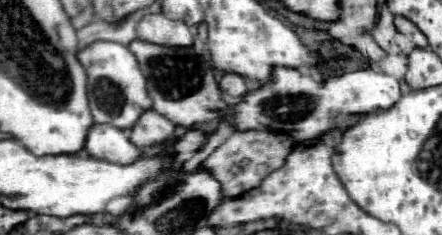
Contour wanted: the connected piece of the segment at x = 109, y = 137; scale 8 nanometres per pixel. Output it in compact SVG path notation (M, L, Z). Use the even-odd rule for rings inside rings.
M92 124L84 150L94 158L102 158L114 164L130 164L142 156L142 150L138 150L128 140L128 134L110 124Z

